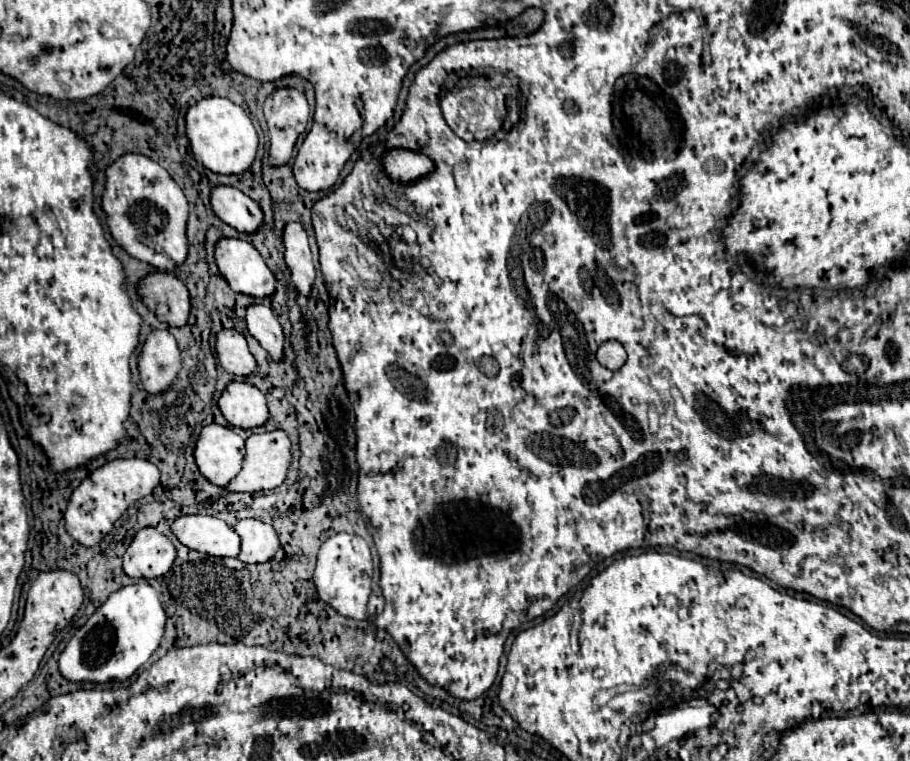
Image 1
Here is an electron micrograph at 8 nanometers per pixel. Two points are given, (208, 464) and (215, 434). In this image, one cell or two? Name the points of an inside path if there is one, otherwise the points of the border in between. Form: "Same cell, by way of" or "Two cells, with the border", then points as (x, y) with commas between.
Same cell, by way of (213, 449)

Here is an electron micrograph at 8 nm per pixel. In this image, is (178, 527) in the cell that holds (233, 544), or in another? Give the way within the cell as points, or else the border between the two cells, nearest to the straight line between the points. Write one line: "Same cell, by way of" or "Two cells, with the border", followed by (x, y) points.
Same cell, by way of (206, 534)

